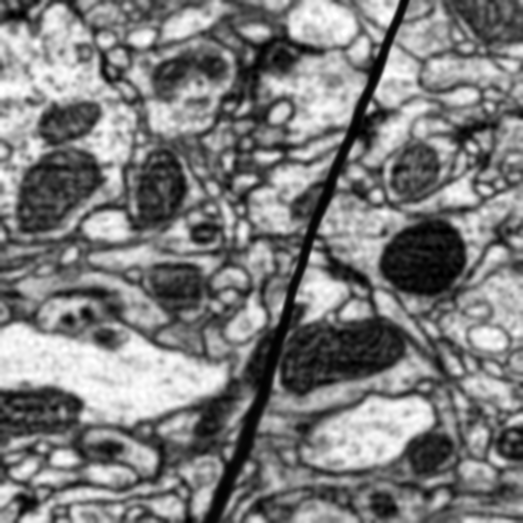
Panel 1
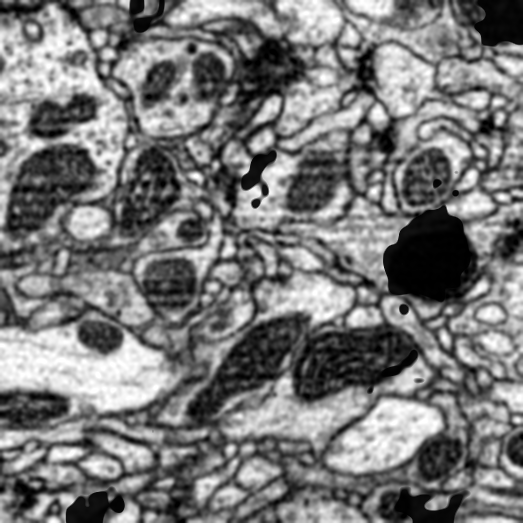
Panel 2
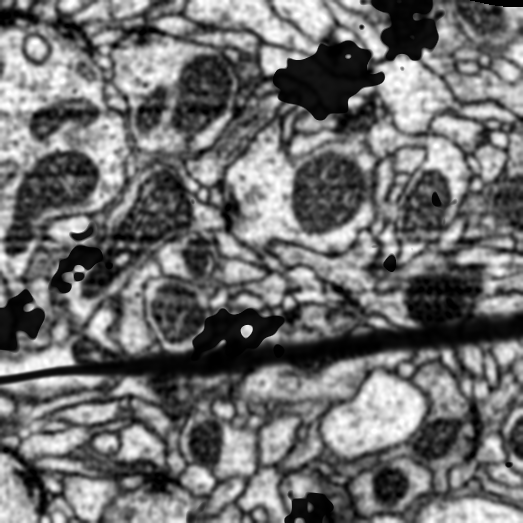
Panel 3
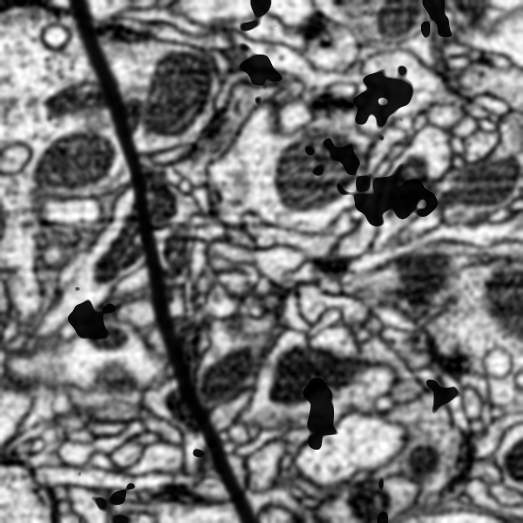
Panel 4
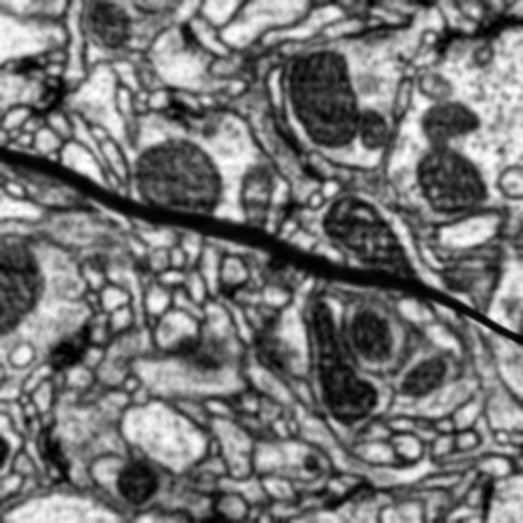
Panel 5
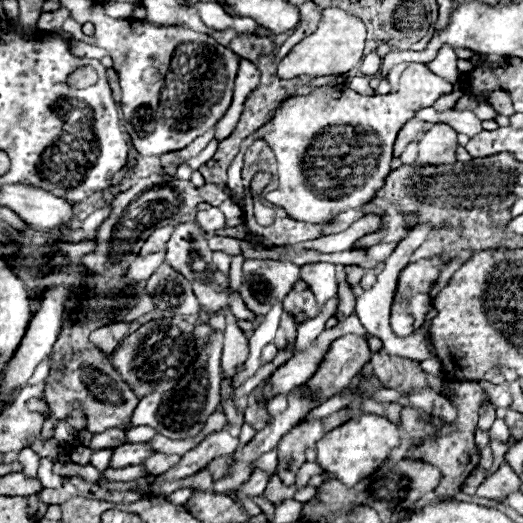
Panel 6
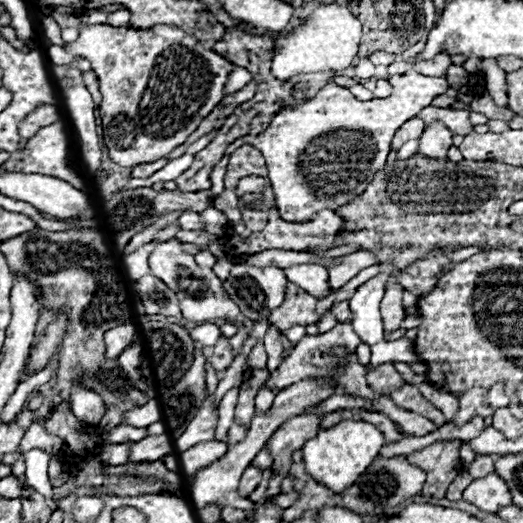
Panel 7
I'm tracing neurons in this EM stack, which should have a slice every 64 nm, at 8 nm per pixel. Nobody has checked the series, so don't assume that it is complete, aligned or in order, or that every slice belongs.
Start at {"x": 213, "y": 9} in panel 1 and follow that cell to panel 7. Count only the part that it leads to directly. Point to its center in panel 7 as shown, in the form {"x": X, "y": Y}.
{"x": 257, "y": 7}

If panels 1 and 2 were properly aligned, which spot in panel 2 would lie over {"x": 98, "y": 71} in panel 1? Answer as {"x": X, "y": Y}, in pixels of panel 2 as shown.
{"x": 93, "y": 69}

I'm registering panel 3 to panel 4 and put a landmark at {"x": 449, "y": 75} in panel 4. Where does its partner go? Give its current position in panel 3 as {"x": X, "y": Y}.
{"x": 459, "y": 82}

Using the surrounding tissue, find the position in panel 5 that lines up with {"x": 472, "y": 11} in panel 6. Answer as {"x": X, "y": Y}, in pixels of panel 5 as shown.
{"x": 48, "y": 17}

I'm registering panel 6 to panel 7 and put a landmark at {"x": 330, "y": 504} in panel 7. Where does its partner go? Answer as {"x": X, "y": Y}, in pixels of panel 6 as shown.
{"x": 343, "y": 500}

